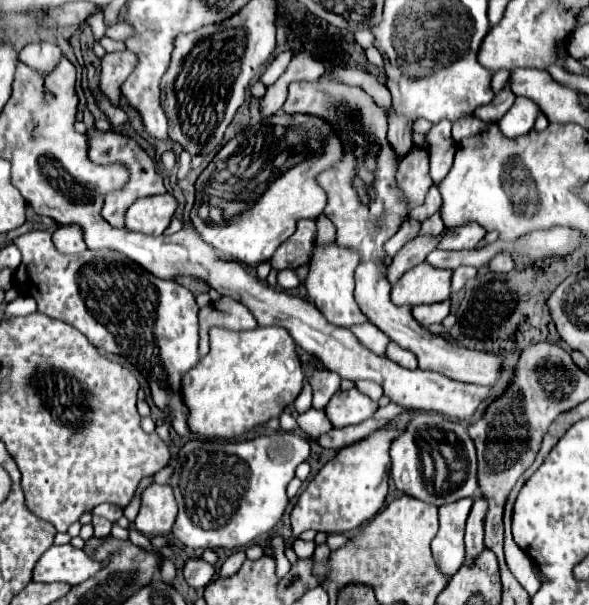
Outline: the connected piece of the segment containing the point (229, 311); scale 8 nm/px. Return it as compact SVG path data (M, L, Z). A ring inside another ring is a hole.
M223 296L217 302L199 310L199 356L207 356L209 352L209 328L221 326L227 330L253 330L257 326L251 312L235 302L233 298Z

